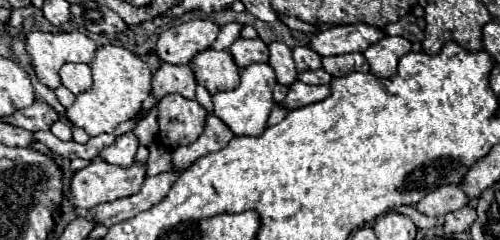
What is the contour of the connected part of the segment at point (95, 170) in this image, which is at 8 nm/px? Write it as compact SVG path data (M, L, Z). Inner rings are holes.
M93 158L89 166L85 166L83 170L73 174L67 196L69 196L69 202L73 208L87 210L87 208L93 208L95 204L113 202L113 200L119 200L125 196L133 196L143 186L143 180L145 180L145 164L141 164L141 162L133 162L129 168L119 168L119 166L107 164L101 158Z

